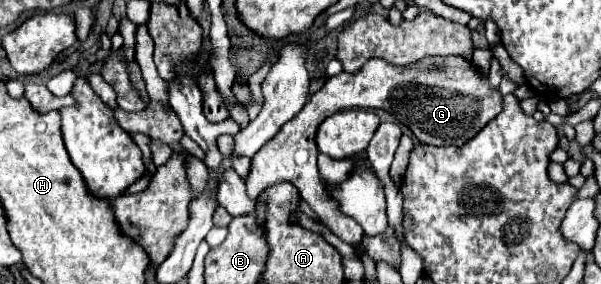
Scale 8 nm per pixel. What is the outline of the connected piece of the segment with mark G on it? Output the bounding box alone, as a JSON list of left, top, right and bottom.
[246,57,502,245]

